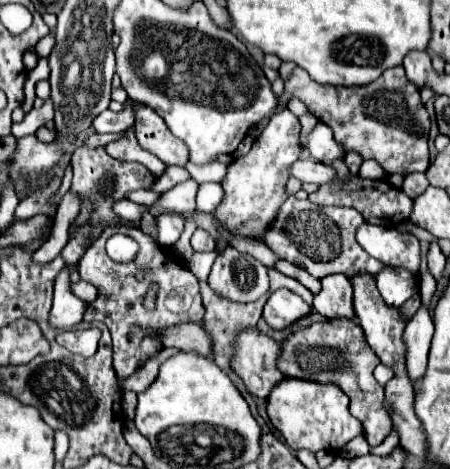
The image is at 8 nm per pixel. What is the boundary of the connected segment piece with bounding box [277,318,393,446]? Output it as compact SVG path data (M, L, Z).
M335 318L313 322L297 332L291 332L279 350L277 368L287 378L301 378L319 384L337 384L351 400L353 416L361 420L365 428L365 438L369 446L377 446L391 432L393 424L389 424L389 412L385 412L385 390L377 384L373 370L377 366L377 354L367 346L365 334L353 320Z

